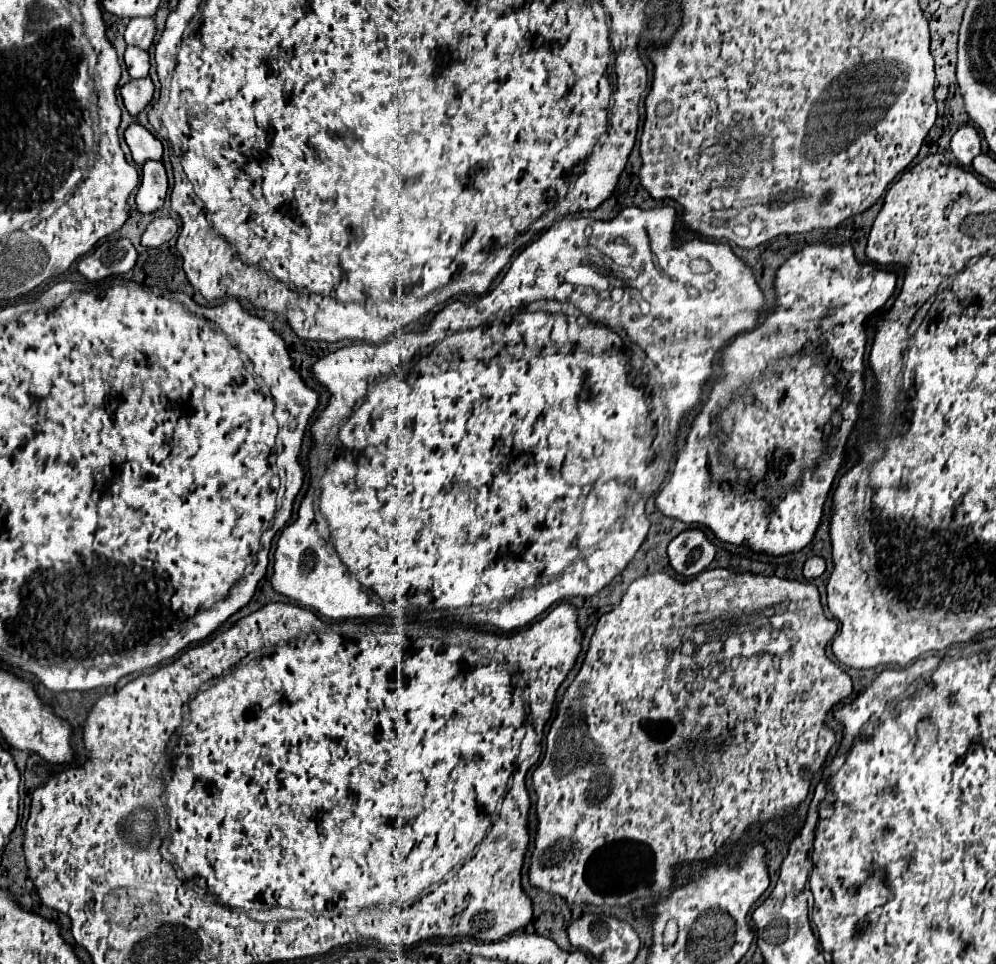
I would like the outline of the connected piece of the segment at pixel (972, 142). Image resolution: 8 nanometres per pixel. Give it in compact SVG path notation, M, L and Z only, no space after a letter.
M972 125L960 127L960 129L952 135L950 149L952 149L954 157L956 157L964 167L970 167L972 159L980 153L980 135L978 135L976 127L972 127Z

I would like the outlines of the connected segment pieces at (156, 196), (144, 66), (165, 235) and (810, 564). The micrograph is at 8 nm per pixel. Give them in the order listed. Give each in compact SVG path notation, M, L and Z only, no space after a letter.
M144 161L142 181L136 195L136 205L140 213L154 213L164 205L168 191L166 169L160 161Z
M128 45L126 47L126 53L124 53L124 61L128 65L128 73L132 79L142 79L148 75L148 69L150 69L150 55L140 49L140 47L134 47L134 45Z
M156 217L142 235L144 247L160 247L178 233L178 225L172 217Z
M810 557L804 565L804 577L806 579L816 579L826 571L826 563L822 557Z

